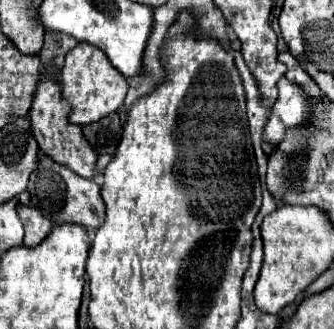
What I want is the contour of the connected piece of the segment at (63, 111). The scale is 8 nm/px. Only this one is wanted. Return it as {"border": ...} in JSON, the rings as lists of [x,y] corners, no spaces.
{"border":[[[53,73],[41,75],[41,79],[37,81],[37,89],[33,93],[33,103],[31,103],[31,111],[29,111],[31,129],[39,143],[39,149],[41,149],[41,153],[49,155],[59,165],[69,167],[71,171],[75,171],[77,175],[81,175],[85,179],[93,179],[97,153],[91,149],[91,145],[87,141],[83,141],[81,127],[73,125],[69,121],[69,113],[71,113],[71,107],[63,101],[59,79]]]}

